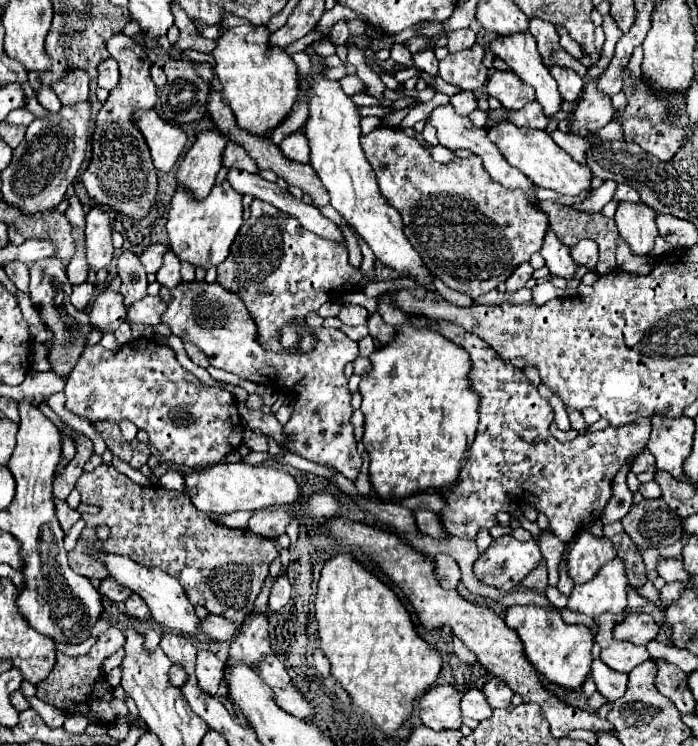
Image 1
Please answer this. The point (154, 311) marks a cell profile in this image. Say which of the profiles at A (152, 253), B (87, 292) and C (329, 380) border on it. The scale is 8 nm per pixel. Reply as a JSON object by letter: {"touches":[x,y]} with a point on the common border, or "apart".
{"A":"apart","B":"apart","C":{"touches":[164,309]}}

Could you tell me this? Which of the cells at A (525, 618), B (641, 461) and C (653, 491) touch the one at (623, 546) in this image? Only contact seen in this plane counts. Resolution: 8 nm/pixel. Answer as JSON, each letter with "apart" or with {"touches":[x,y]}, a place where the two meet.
{"A":"apart","B":"apart","C":"apart"}

